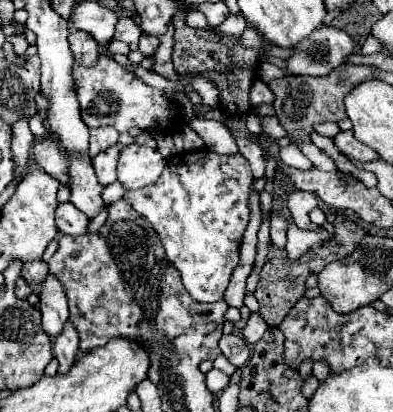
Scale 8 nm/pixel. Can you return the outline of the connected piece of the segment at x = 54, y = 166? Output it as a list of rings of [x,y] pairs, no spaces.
[[[37,139],[33,143],[35,161],[53,177],[57,177],[63,185],[67,185],[67,159],[59,145],[51,139]]]

